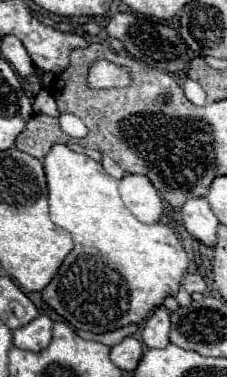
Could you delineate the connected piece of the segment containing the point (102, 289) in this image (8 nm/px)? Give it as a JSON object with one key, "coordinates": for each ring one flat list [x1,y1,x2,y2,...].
{"coordinates":[[58,143,44,157,44,173,48,183,48,205,50,219,68,231,74,239,74,249,66,255,54,279,42,291,42,299,62,315,72,327,92,333,114,331,132,323,142,323,148,313,162,305,170,295,180,289,182,275,188,269,188,255,180,245,178,237,168,225,144,225,124,207,118,193,118,181,110,177,104,167,84,153,76,153,70,147]]}

